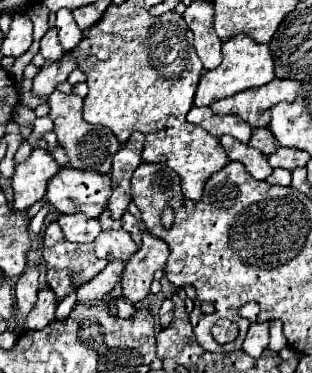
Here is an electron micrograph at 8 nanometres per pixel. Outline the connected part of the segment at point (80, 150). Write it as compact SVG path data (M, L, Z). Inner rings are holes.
M55 91L49 99L47 99L51 111L49 117L55 123L55 133L57 139L61 143L61 147L67 151L69 155L69 165L75 169L87 169L87 171L97 171L97 173L109 173L111 171L111 159L117 153L117 149L121 147L119 141L115 139L113 131L101 127L101 125L91 125L85 123L85 119L81 117L83 111L83 97L75 95L75 93L61 93Z

